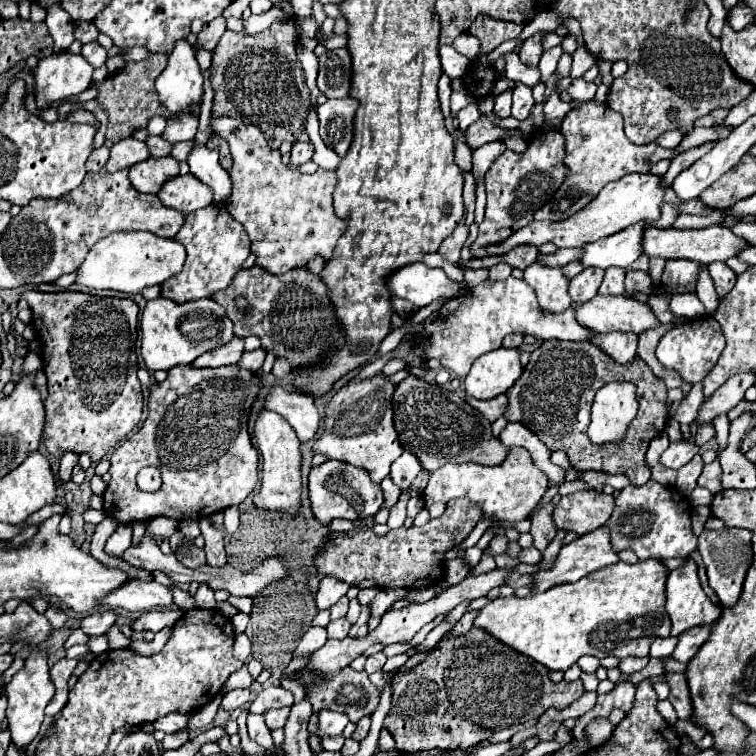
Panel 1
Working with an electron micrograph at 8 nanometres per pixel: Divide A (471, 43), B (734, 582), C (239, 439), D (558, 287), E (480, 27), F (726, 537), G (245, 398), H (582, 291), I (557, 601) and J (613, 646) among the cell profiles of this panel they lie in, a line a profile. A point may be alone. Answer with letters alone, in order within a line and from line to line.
A
B F
C G
D
E
H
I J

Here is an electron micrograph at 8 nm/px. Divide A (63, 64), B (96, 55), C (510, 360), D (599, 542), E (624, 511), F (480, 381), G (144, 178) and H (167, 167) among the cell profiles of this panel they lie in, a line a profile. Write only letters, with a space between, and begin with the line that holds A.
A
B
C F
D
E
G H

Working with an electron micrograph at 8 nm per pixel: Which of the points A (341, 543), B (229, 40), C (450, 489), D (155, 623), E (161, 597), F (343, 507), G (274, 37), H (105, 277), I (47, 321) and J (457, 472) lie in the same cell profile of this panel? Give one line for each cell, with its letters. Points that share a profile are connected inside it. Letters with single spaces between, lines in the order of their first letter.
A
B G
C J
D
E
F
H
I

